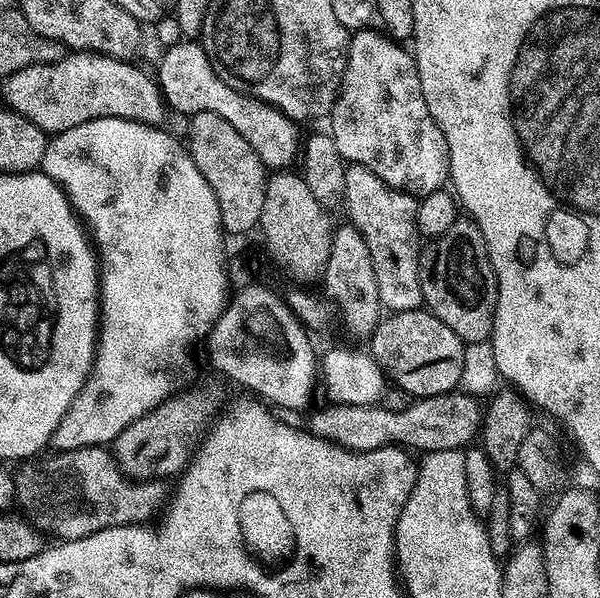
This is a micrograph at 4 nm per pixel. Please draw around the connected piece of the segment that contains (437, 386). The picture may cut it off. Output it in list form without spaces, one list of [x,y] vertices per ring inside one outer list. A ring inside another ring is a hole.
[[[427,309],[385,314],[372,332],[370,342],[370,354],[385,376],[413,397],[428,398],[455,392],[461,386],[466,344],[450,325]]]

